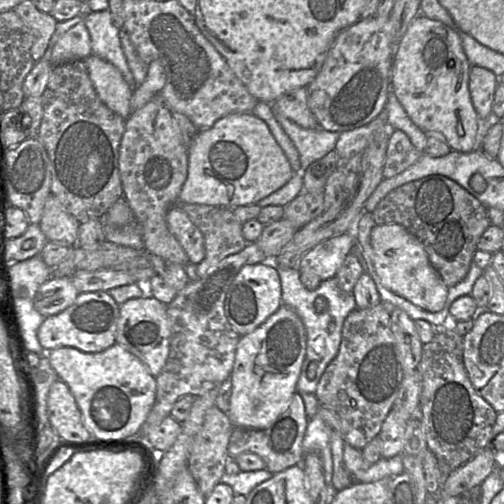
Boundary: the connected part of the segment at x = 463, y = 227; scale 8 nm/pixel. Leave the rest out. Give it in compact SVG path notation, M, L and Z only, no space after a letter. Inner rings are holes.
M430 175L392 190L378 203L372 215L376 225L400 224L417 237L444 283L452 287L467 276L477 243L491 225L487 209L450 178Z

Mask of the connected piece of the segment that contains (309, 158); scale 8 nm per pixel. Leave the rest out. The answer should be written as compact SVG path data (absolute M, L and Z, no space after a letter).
M275 109L274 112L278 123L298 150L302 171L336 149L341 132L328 131L320 126L314 129L305 129L278 113Z

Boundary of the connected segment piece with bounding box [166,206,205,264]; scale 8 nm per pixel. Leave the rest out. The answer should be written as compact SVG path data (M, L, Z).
M172 206L166 215L170 232L184 249L189 262L199 264L205 257L205 241L201 231L179 207Z

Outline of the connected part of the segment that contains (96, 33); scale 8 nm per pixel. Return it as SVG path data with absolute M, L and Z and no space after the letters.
M109 9L78 17L84 18L83 23L90 34L93 54L112 63L121 72L125 81L135 88L137 85L121 47L119 29L112 22Z

